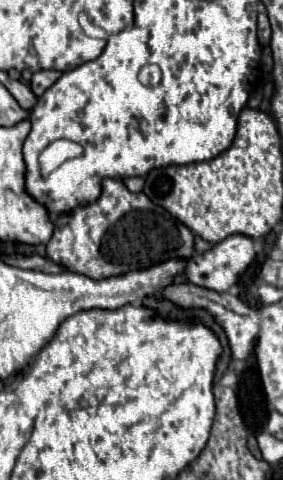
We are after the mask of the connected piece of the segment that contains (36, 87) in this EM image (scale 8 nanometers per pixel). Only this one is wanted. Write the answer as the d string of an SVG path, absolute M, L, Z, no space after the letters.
M37 71L31 77L31 91L35 93L35 97L41 97L45 89L49 89L59 77L61 77L59 71Z

